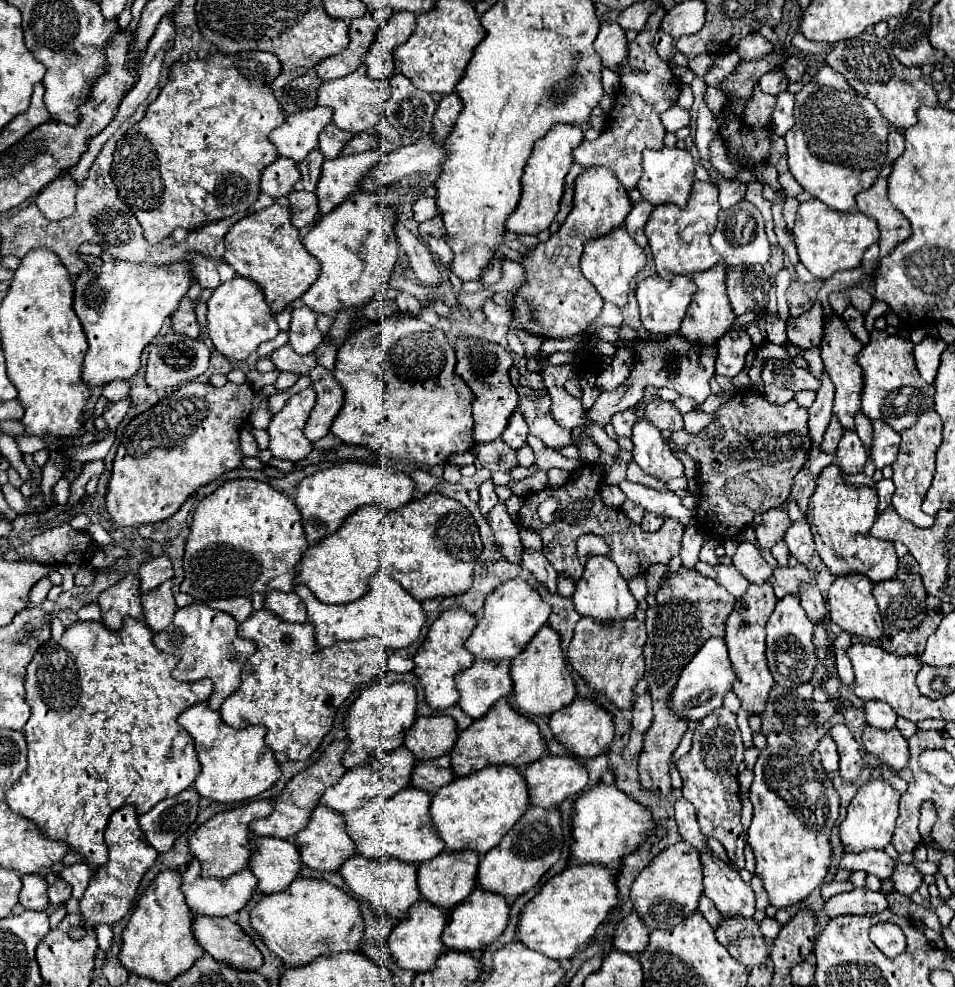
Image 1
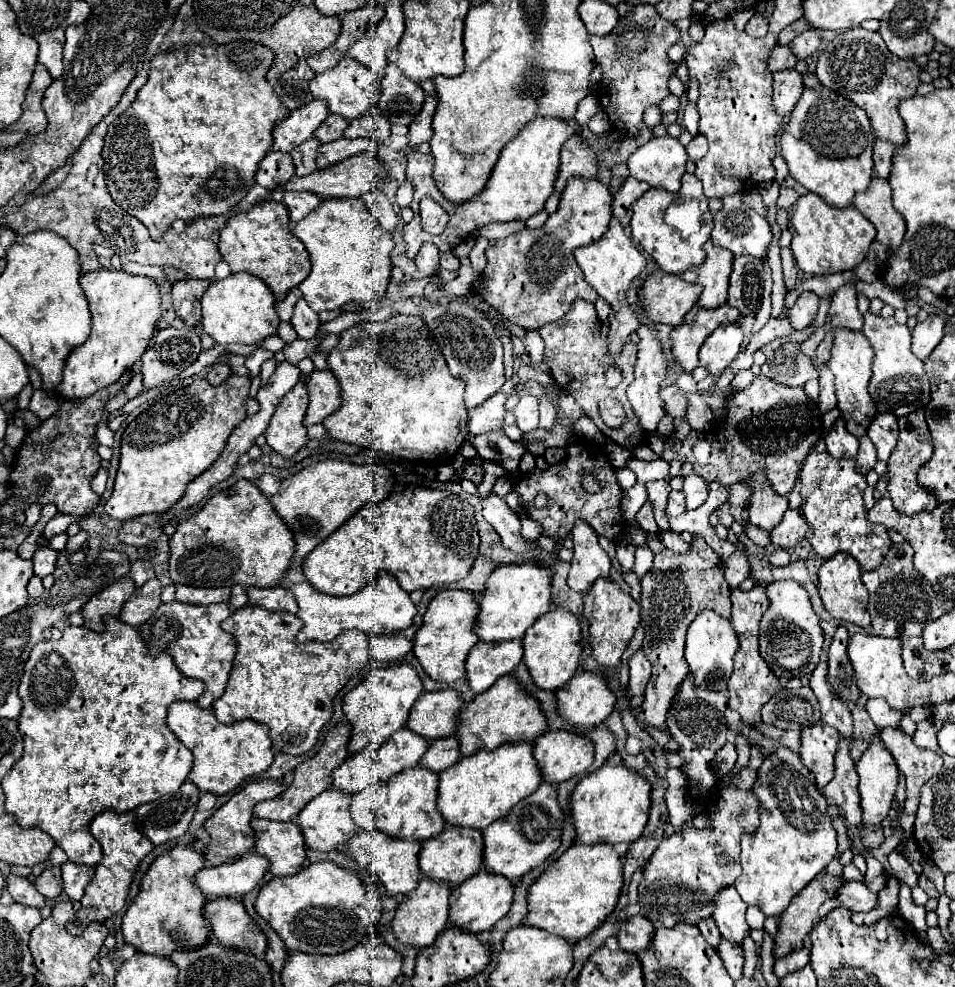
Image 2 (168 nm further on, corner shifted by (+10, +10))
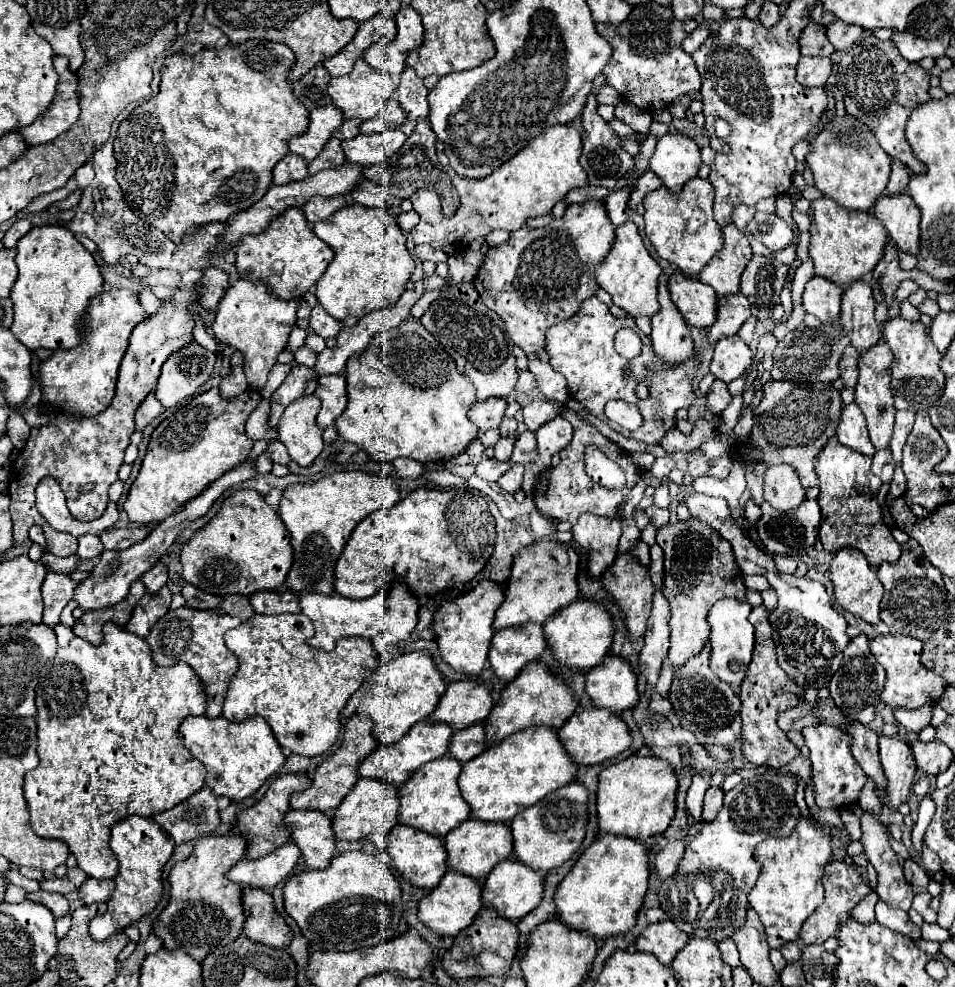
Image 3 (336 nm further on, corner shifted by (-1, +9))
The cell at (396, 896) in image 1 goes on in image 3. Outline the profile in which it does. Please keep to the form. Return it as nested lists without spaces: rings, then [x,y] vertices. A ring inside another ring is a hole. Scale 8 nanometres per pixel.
[[[397,824],[385,836],[369,836],[369,840],[375,846],[389,852],[389,856],[393,860],[393,868],[401,874],[403,880],[407,880],[415,888],[433,890],[437,886],[437,882],[443,878],[443,874],[447,872],[445,870],[445,844],[443,844],[441,838],[435,838],[433,834],[417,832],[417,830],[409,828],[409,826]]]

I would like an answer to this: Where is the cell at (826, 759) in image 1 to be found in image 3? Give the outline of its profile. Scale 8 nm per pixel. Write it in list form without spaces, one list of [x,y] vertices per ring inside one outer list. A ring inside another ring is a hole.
[[[809,726],[803,730],[805,746],[809,748],[809,758],[813,762],[815,778],[815,804],[819,808],[841,808],[845,804],[855,804],[859,790],[865,784],[865,774],[849,750],[849,738],[841,728],[835,726]]]

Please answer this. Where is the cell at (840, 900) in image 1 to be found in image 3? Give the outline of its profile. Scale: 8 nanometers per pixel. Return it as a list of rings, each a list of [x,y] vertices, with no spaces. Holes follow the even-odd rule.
[[[879,900],[877,906],[875,906],[875,920],[881,926],[887,926],[891,930],[897,930],[897,932],[901,932],[901,934],[905,934],[905,936],[909,936],[913,940],[919,940],[921,938],[919,926],[915,926],[915,924],[911,926],[911,920],[909,920],[907,912],[897,910],[895,906],[889,906],[883,900]]]

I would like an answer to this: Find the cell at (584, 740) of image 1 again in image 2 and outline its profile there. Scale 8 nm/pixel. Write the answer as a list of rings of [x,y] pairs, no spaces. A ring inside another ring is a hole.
[[[578,671],[562,689],[556,691],[558,713],[578,729],[602,723],[616,705],[610,683],[600,673]]]

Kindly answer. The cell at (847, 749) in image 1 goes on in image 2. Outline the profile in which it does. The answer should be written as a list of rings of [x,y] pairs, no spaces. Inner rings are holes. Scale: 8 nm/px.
[[[840,739],[838,753],[836,753],[836,775],[834,779],[822,789],[824,797],[838,805],[846,817],[846,821],[856,829],[862,831],[862,807],[858,797],[858,775],[854,763],[848,755],[848,743]]]

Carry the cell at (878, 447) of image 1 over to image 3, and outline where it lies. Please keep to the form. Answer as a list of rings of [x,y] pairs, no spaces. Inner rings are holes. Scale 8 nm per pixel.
[[[897,410],[893,438],[889,442],[889,448],[893,452],[895,462],[901,462],[901,450],[903,450],[903,446],[907,442],[907,436],[909,436],[911,428],[913,428],[913,422],[915,422],[915,412],[911,412],[911,410]]]

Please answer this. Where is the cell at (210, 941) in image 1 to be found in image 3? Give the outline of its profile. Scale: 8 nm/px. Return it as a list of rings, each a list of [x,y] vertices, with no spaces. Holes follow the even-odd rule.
[[[245,890],[241,896],[245,908],[245,924],[243,934],[259,944],[267,944],[273,948],[285,948],[293,934],[285,920],[275,912],[273,898],[265,890]]]

